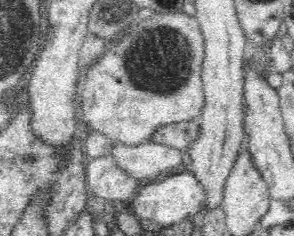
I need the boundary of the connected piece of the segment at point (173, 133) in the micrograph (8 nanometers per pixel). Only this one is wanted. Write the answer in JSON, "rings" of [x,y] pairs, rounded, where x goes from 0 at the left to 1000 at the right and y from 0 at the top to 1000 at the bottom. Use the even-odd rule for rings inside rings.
{"rings":[[[673,513],[561,525],[520,568],[517,597],[636,644],[680,568]]]}

